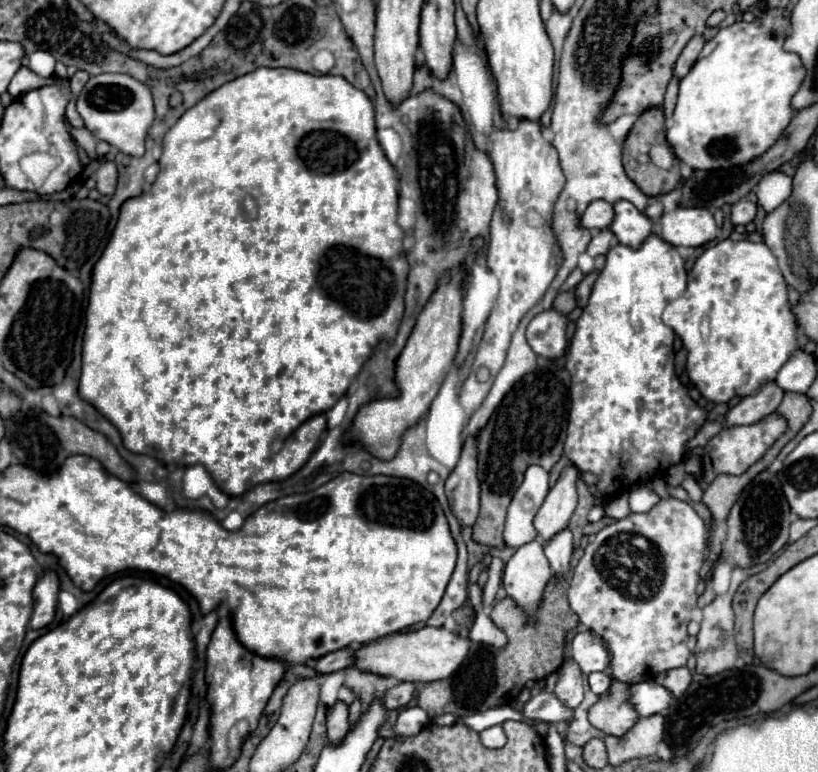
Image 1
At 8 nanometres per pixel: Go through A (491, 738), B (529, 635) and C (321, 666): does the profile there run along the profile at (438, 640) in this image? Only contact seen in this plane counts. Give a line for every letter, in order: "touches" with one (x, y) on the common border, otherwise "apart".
A: apart
B: touches (449, 675)
C: touches (353, 654)

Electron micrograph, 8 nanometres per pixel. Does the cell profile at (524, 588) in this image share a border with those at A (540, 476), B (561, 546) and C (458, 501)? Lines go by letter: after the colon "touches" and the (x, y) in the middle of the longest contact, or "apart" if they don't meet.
A: touches (524, 543)
B: touches (548, 560)
C: apart

